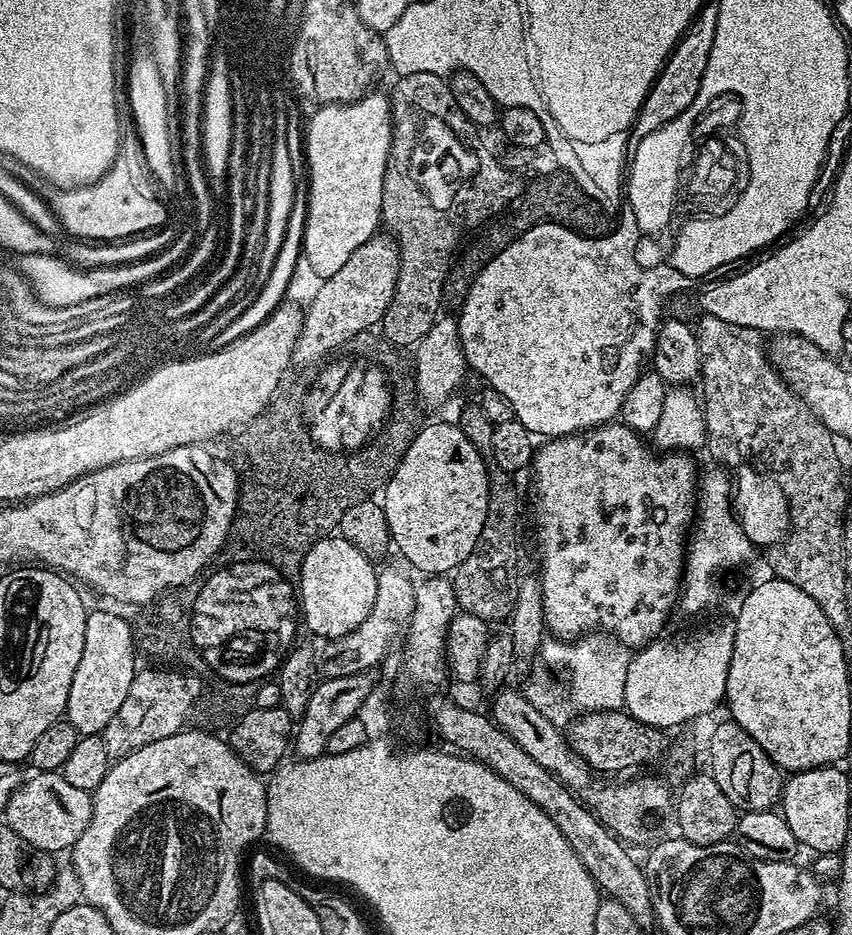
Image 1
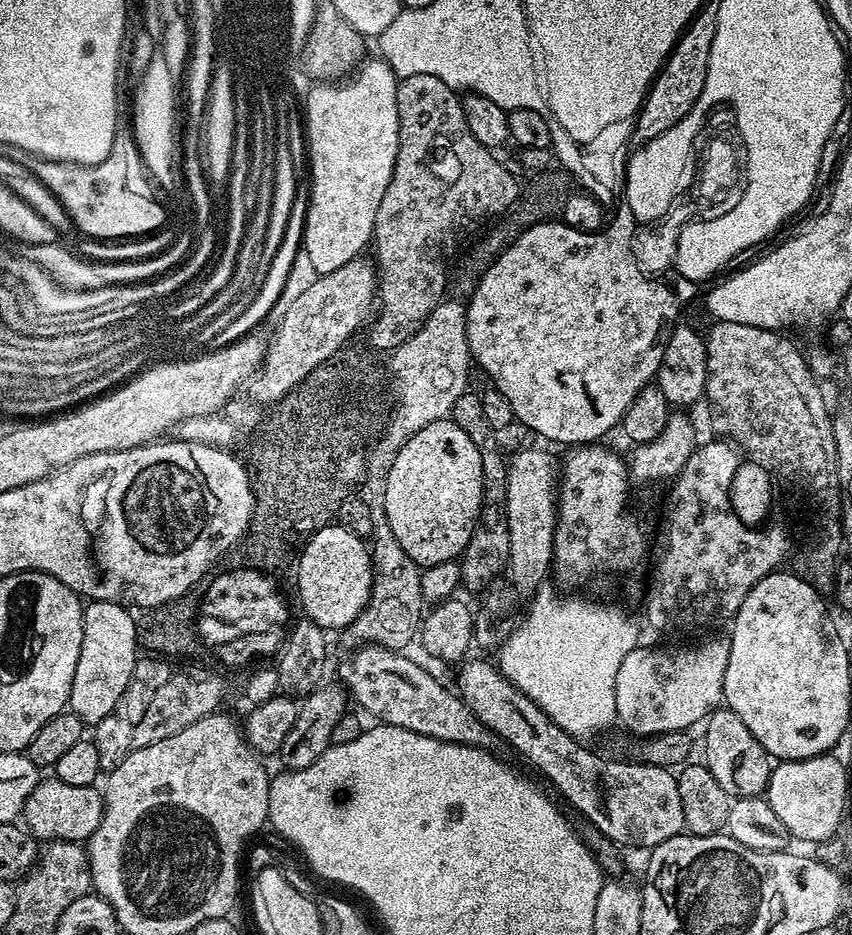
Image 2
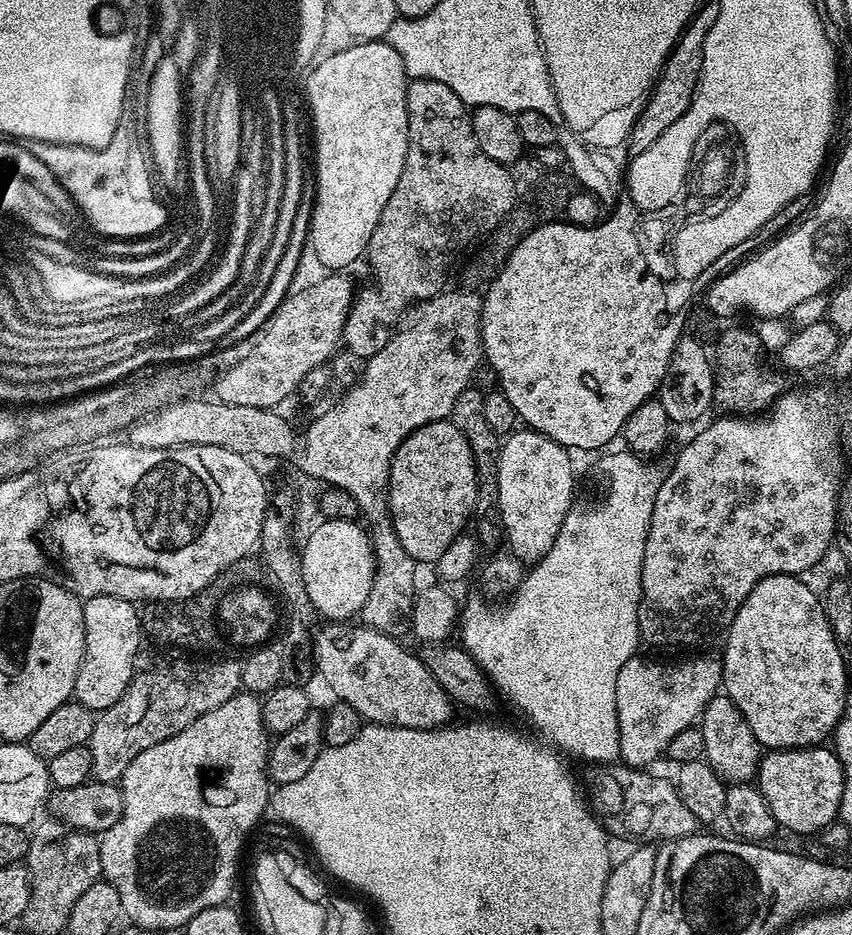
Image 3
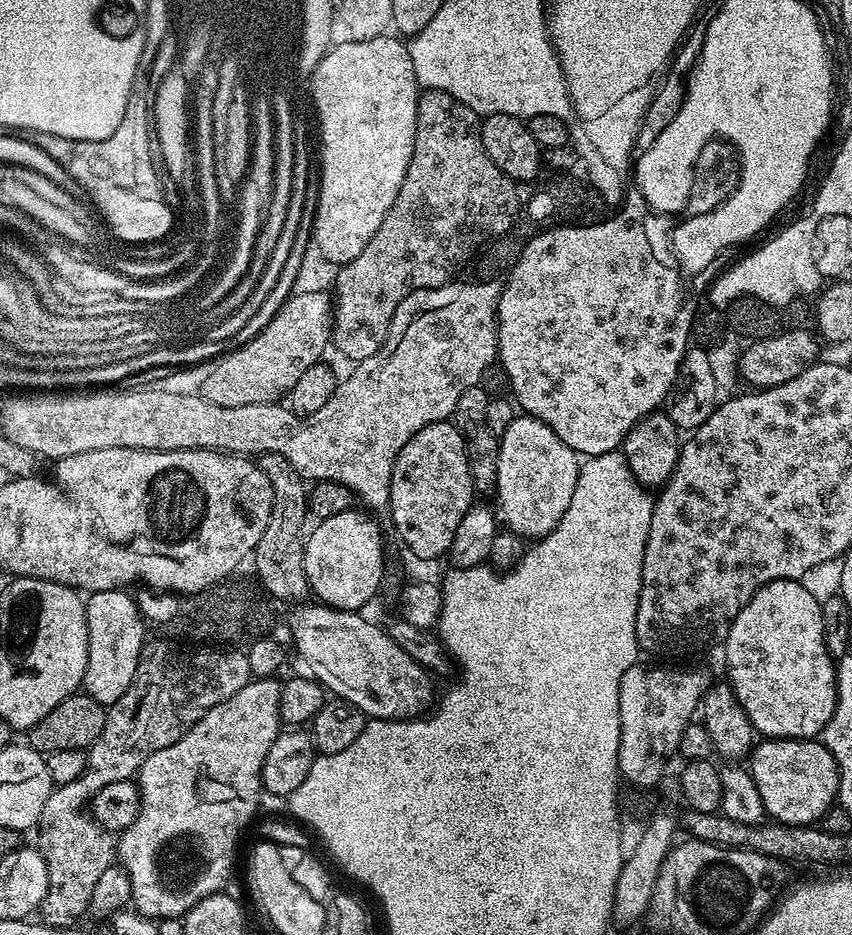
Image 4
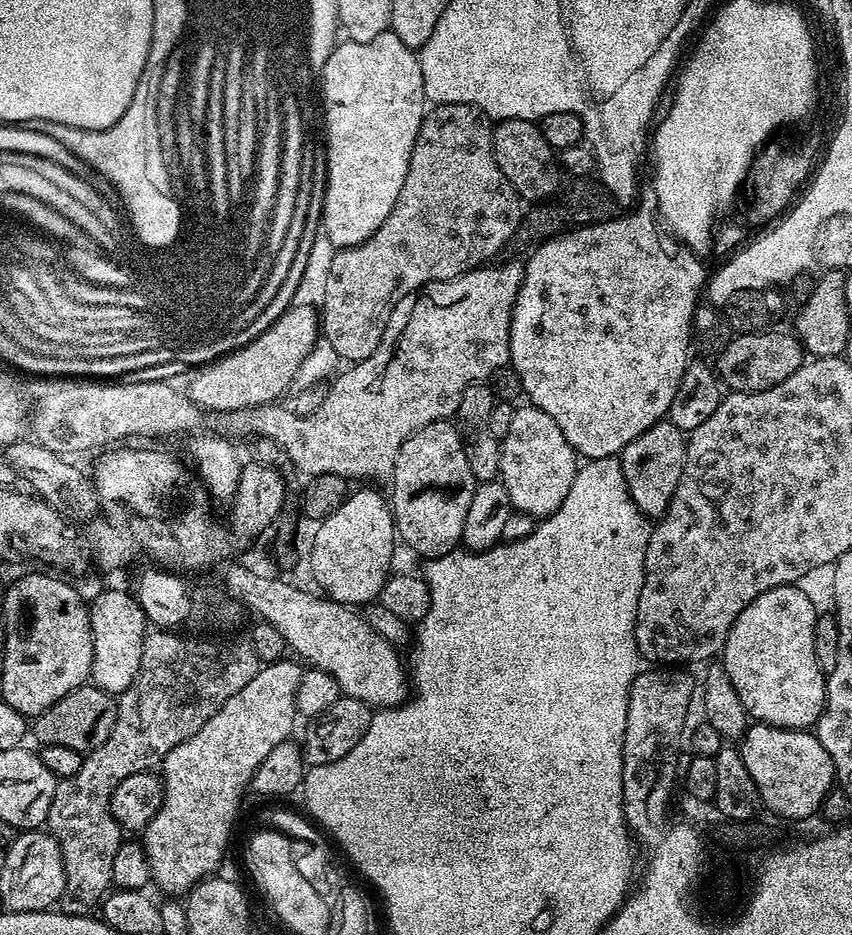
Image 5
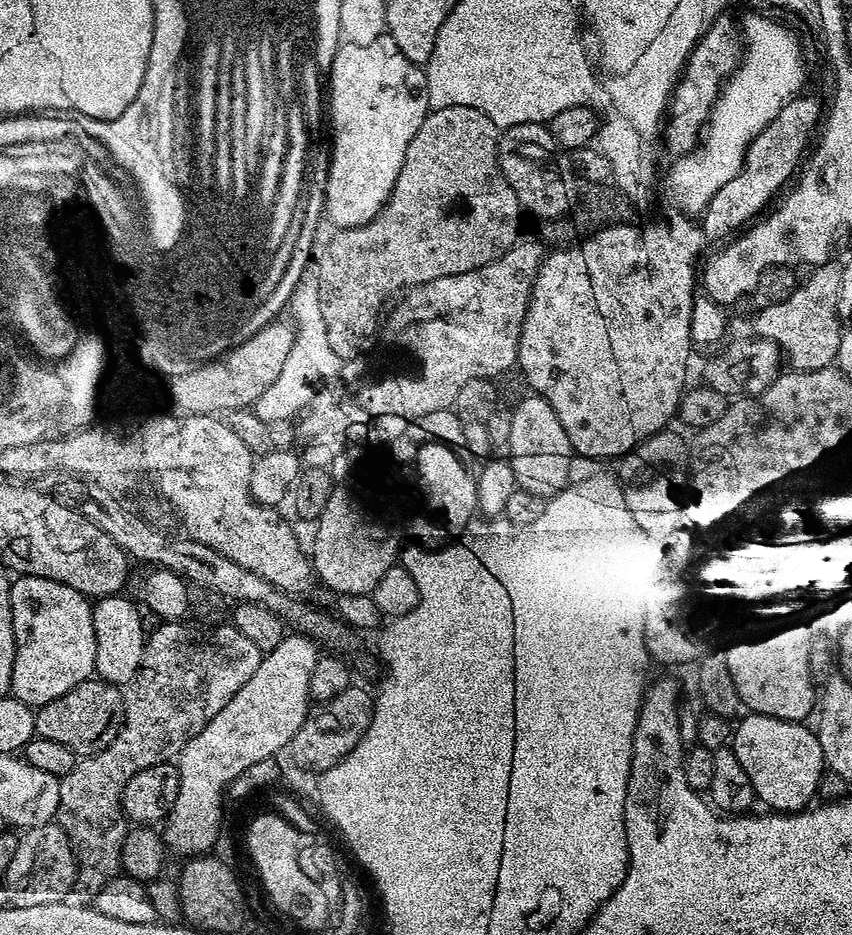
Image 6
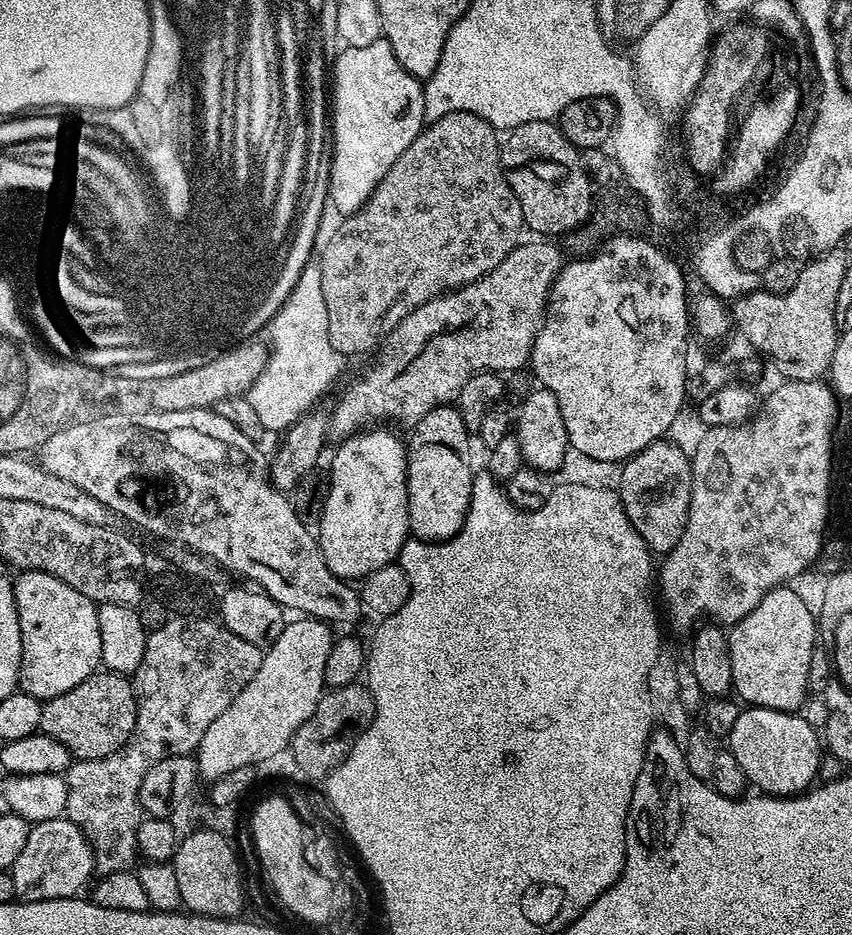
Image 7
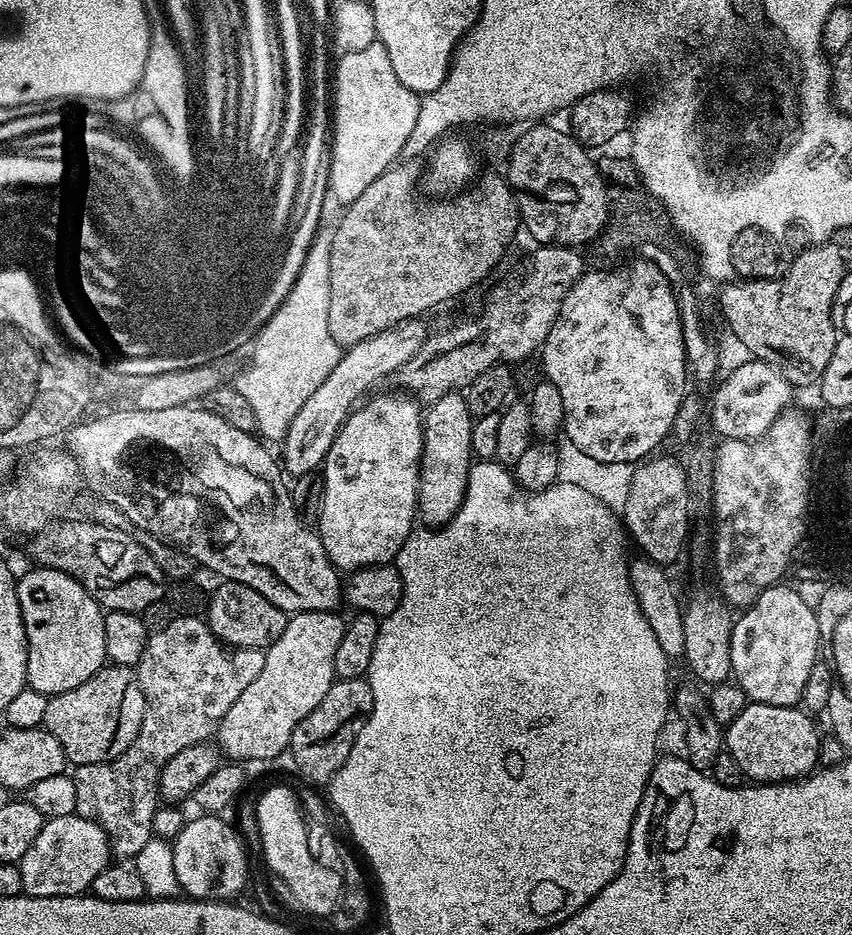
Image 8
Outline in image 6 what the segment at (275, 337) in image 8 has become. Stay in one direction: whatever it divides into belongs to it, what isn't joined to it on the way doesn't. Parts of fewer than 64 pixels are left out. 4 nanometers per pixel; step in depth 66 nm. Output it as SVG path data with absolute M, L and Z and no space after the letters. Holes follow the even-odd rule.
M306 286L296 289L287 311L292 312L291 319L296 329L290 358L286 358L282 374L278 374L273 385L266 390L266 394L262 394L262 398L256 400L254 405L258 418L271 426L276 426L279 420L288 420L291 416L299 417L311 405L316 392L319 392L325 382L332 380L337 373L336 356L333 356L333 348L329 345L325 319L322 318L319 306L319 288Z

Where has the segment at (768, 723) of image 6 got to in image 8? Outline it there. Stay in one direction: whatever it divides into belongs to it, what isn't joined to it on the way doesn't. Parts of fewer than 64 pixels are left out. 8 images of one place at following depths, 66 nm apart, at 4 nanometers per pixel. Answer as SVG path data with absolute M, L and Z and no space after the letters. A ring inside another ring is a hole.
M749 703L726 728L726 750L749 781L758 784L781 784L783 780L798 780L813 771L818 764L821 733L803 707L770 706Z

